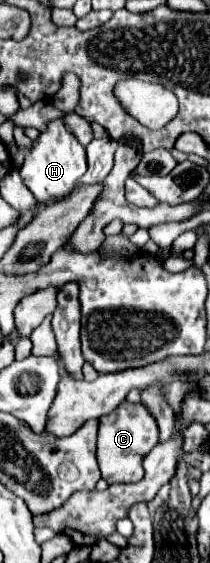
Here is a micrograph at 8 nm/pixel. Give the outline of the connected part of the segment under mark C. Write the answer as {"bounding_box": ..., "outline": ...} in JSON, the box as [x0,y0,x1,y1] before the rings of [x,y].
{"bounding_box":[96,402,158,484],"outline":[[[122,402],[114,412],[100,418],[96,458],[100,464],[102,478],[108,484],[126,484],[142,480],[144,476],[142,460],[156,444],[158,444],[158,426],[150,416],[150,412],[142,404]]]}

